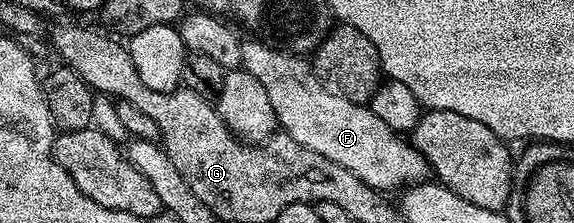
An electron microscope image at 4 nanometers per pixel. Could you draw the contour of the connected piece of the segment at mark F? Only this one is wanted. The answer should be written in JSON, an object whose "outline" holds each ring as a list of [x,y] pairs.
{"outline":[[[246,41],[242,45],[241,70],[252,73],[252,77],[256,77],[260,85],[264,85],[269,99],[272,100],[278,126],[292,137],[292,141],[320,153],[320,157],[328,157],[328,161],[336,161],[336,165],[344,165],[348,173],[356,173],[356,177],[360,177],[360,181],[364,181],[368,186],[383,193],[390,193],[393,187],[402,189],[407,185],[425,183],[431,178],[430,164],[417,151],[413,142],[406,140],[405,143],[402,140],[405,138],[400,137],[399,132],[388,129],[388,125],[384,125],[384,121],[380,121],[380,117],[376,117],[376,113],[372,113],[369,106],[348,101],[348,97],[339,95],[323,83],[303,56],[278,51],[261,41]]]}

